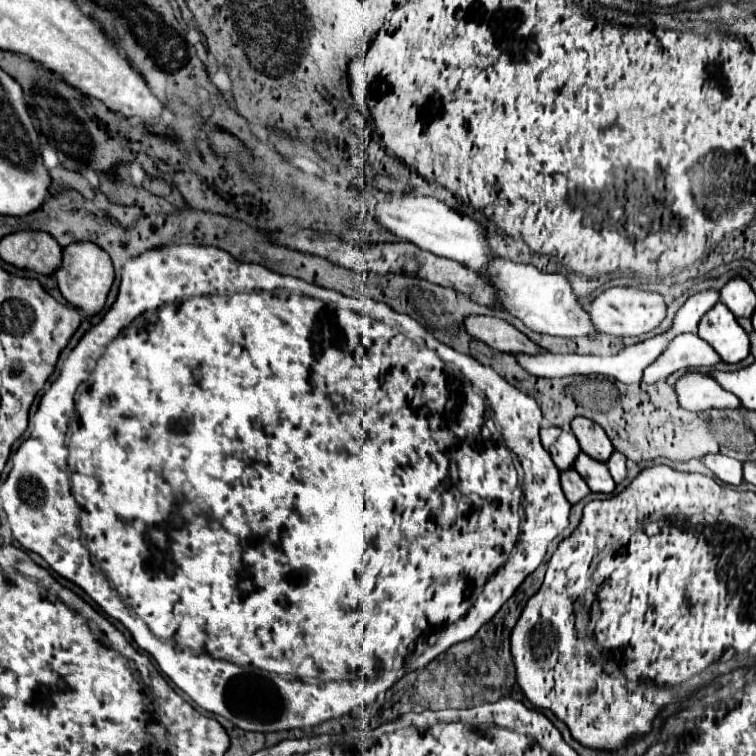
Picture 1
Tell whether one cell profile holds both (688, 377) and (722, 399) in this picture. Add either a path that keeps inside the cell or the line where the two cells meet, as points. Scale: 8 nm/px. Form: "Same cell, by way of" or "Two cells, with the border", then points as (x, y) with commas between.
Same cell, by way of (705, 388)

